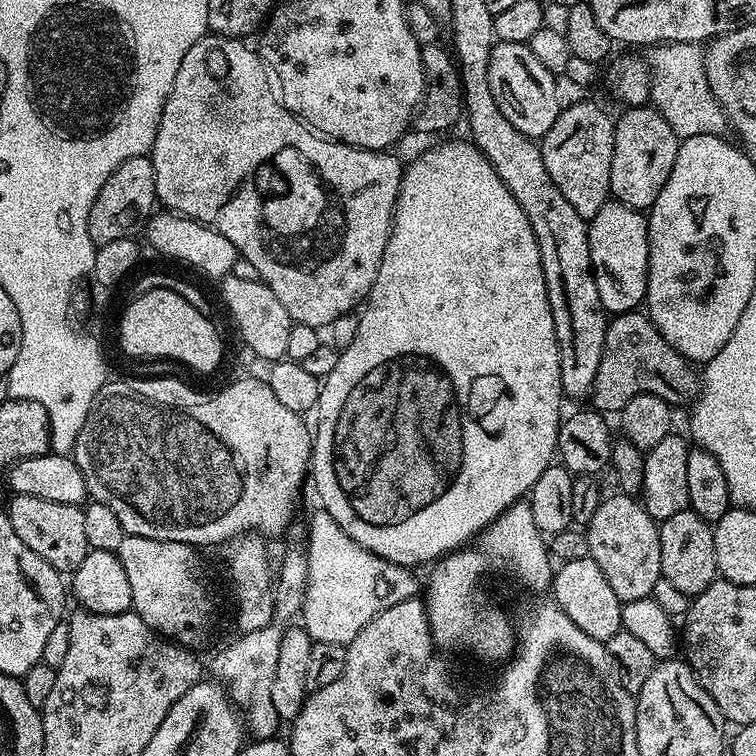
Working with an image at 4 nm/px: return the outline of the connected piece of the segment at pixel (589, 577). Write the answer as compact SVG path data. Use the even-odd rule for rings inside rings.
M581 554L577 560L568 560L564 565L555 569L550 592L553 592L554 602L582 630L582 634L590 634L590 638L606 642L614 638L621 630L621 607L622 602L618 594L614 594L614 589L610 587L610 582L606 582L606 574L594 562L592 557Z

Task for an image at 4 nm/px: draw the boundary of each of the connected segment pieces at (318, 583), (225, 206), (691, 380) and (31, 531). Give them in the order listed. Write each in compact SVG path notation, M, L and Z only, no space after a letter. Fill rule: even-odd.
M317 510L308 524L308 595L304 598L302 609L302 627L308 632L308 637L318 644L342 644L347 646L352 639L382 610L394 606L403 600L413 599L416 592L416 576L411 567L402 564L392 564L388 560L376 556L370 550L358 546L358 542L346 535L330 518L330 514Z
M206 34L194 42L190 50L186 50L186 58L182 58L182 66L178 66L178 78L174 78L174 86L166 98L166 106L162 110L160 125L152 143L150 159L154 166L156 198L167 211L196 220L199 224L207 224L209 228L218 230L218 234L230 238L239 259L251 262L257 268L261 281L274 290L274 298L286 306L292 321L324 330L332 325L334 318L342 318L342 314L347 312L356 312L368 299L374 278L378 278L382 254L386 254L386 242L392 233L392 215L396 212L396 200L400 197L405 165L400 164L399 158L391 156L393 153L388 150L371 152L329 140L293 116L278 99L270 69L261 60L259 51L255 47L247 48L244 44L247 43L240 38Z
M643 311L622 312L608 321L602 362L590 393L591 407L601 414L618 414L638 394L654 394L670 405L695 405L702 393L702 376L697 365L674 345L666 342Z
M13 495L12 501L6 505L10 518L10 526L14 526L14 534L41 556L50 566L61 574L71 574L86 558L90 551L86 538L86 518L84 508L79 504L63 504L50 502L46 498Z

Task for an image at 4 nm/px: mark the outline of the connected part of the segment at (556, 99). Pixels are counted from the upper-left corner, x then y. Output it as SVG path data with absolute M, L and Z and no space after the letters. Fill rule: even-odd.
M493 43L488 81L490 94L494 94L494 102L498 102L498 110L506 114L506 122L510 122L514 130L533 138L542 138L560 117L562 103L560 104L560 96L556 93L557 77L546 70L546 66L538 62L538 58L534 58L527 44Z

